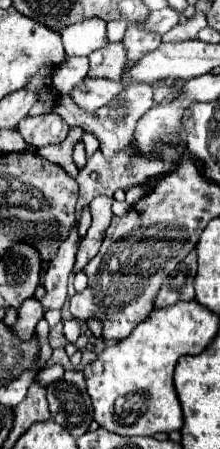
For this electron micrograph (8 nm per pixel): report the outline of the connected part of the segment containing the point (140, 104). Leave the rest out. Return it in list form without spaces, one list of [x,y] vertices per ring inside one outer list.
[[[135,84],[127,88],[121,96],[117,96],[109,106],[103,106],[95,112],[85,111],[69,97],[61,96],[57,101],[54,112],[57,112],[69,126],[81,126],[85,132],[93,134],[99,140],[99,150],[103,156],[113,156],[125,148],[129,148],[129,142],[133,140],[133,130],[137,126],[137,120],[153,106],[153,88],[147,84]]]

